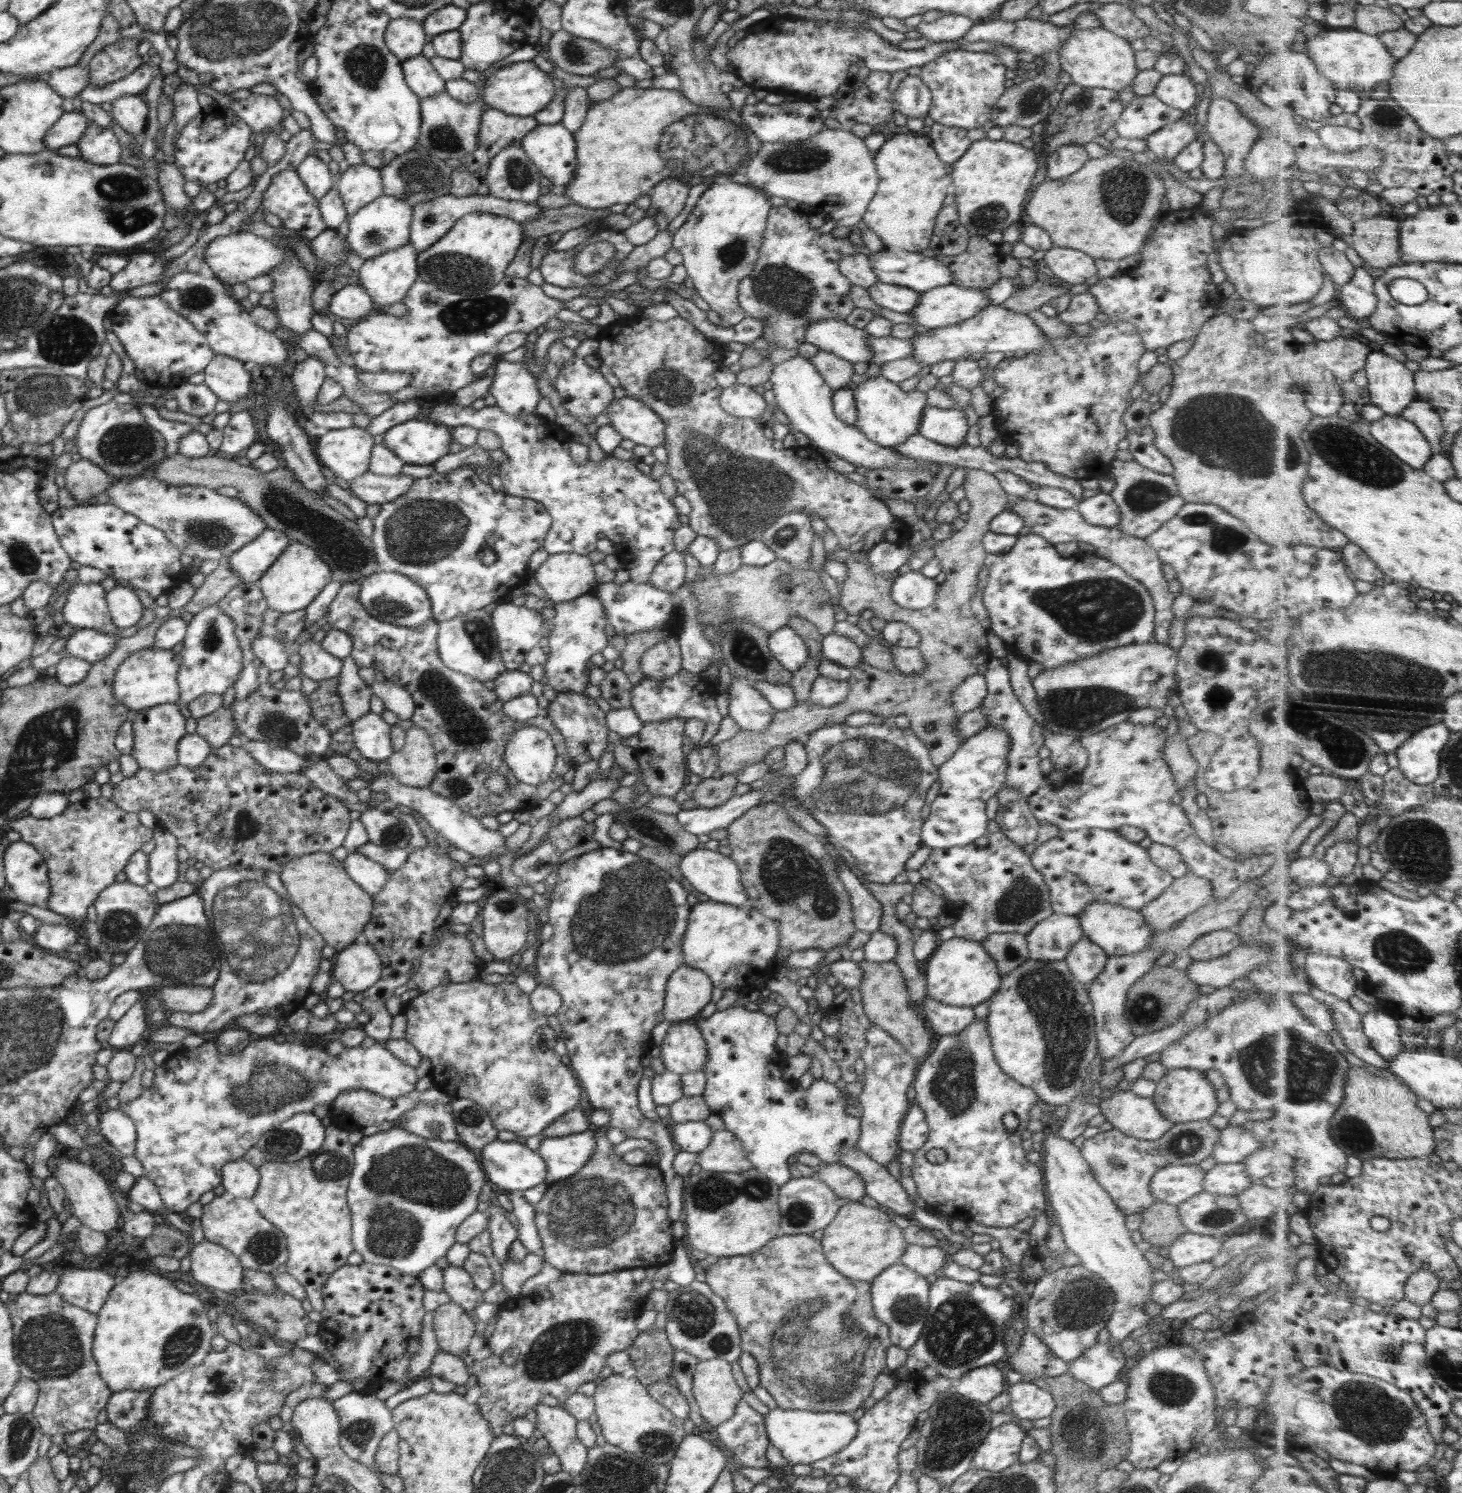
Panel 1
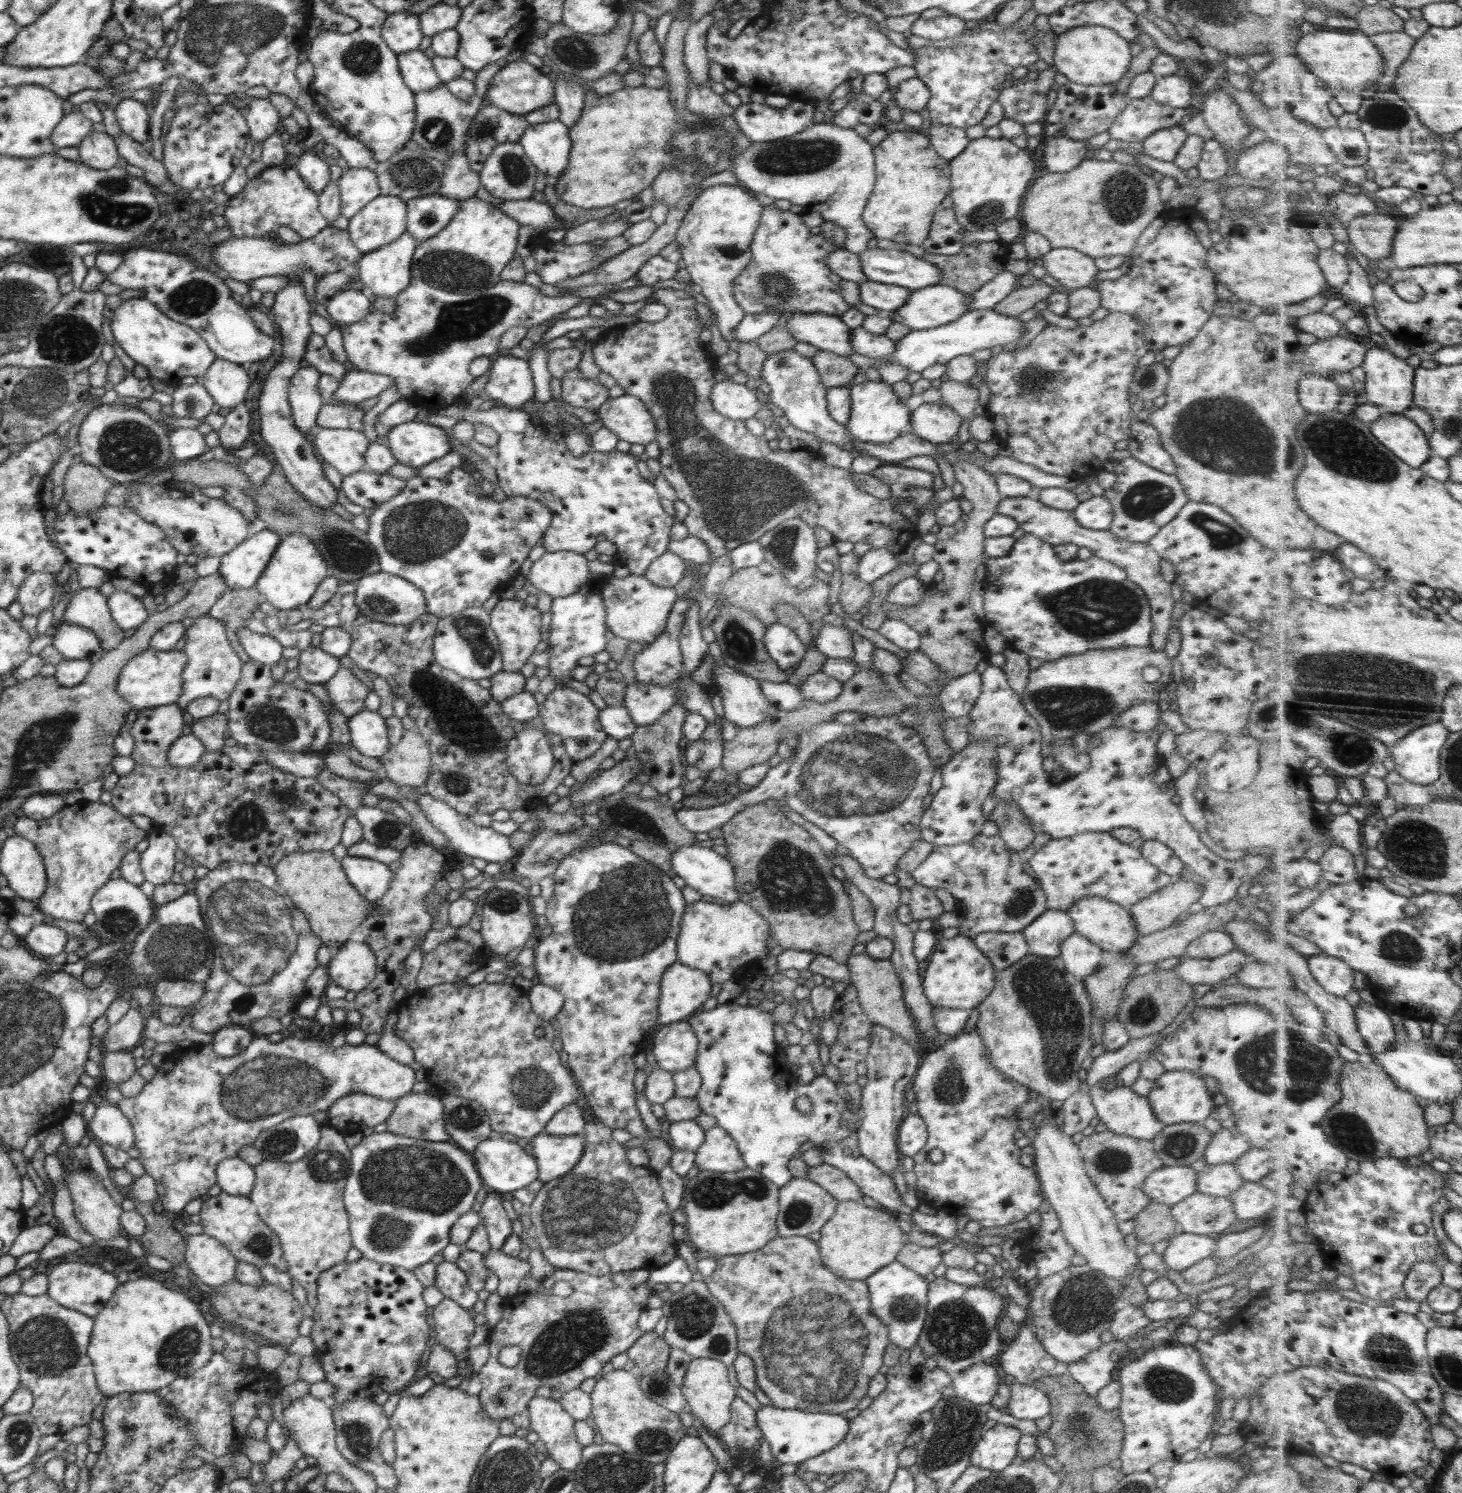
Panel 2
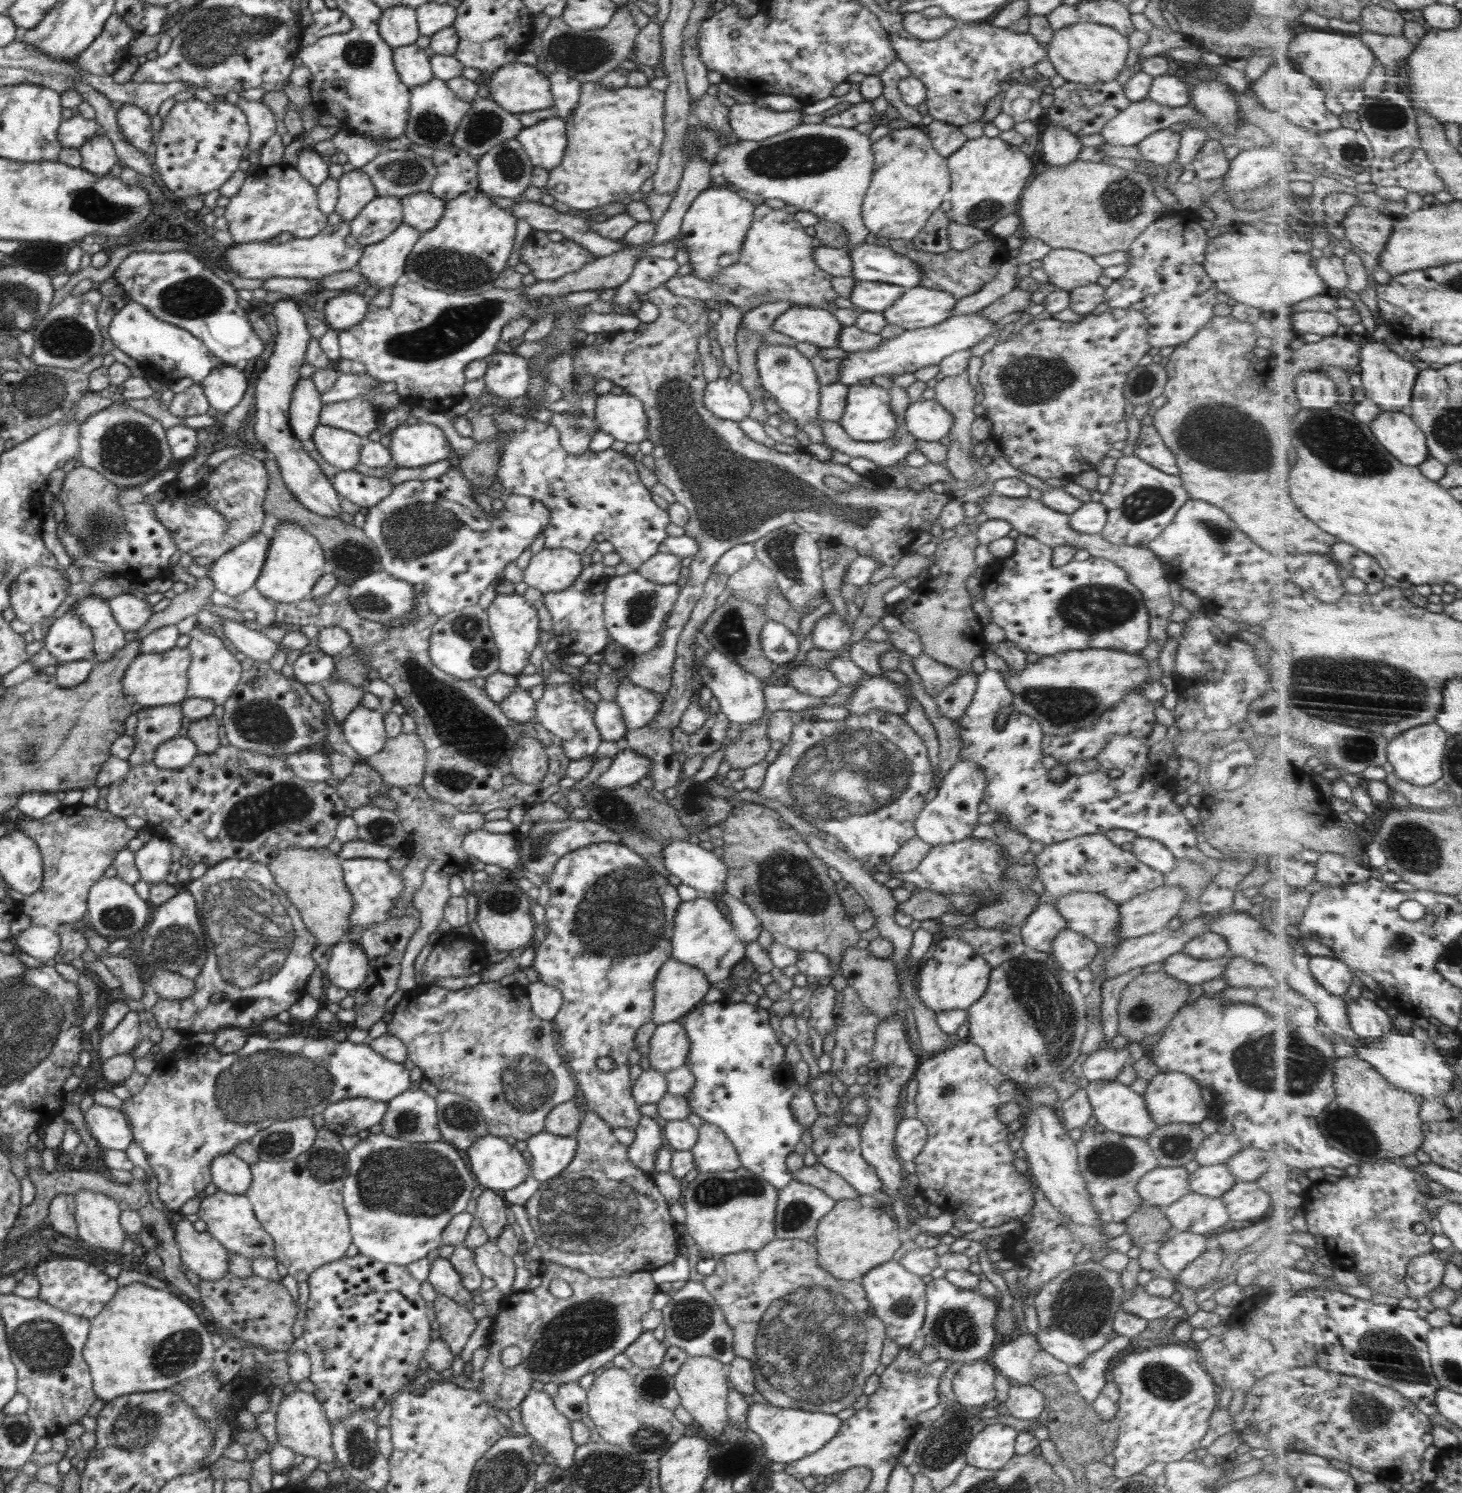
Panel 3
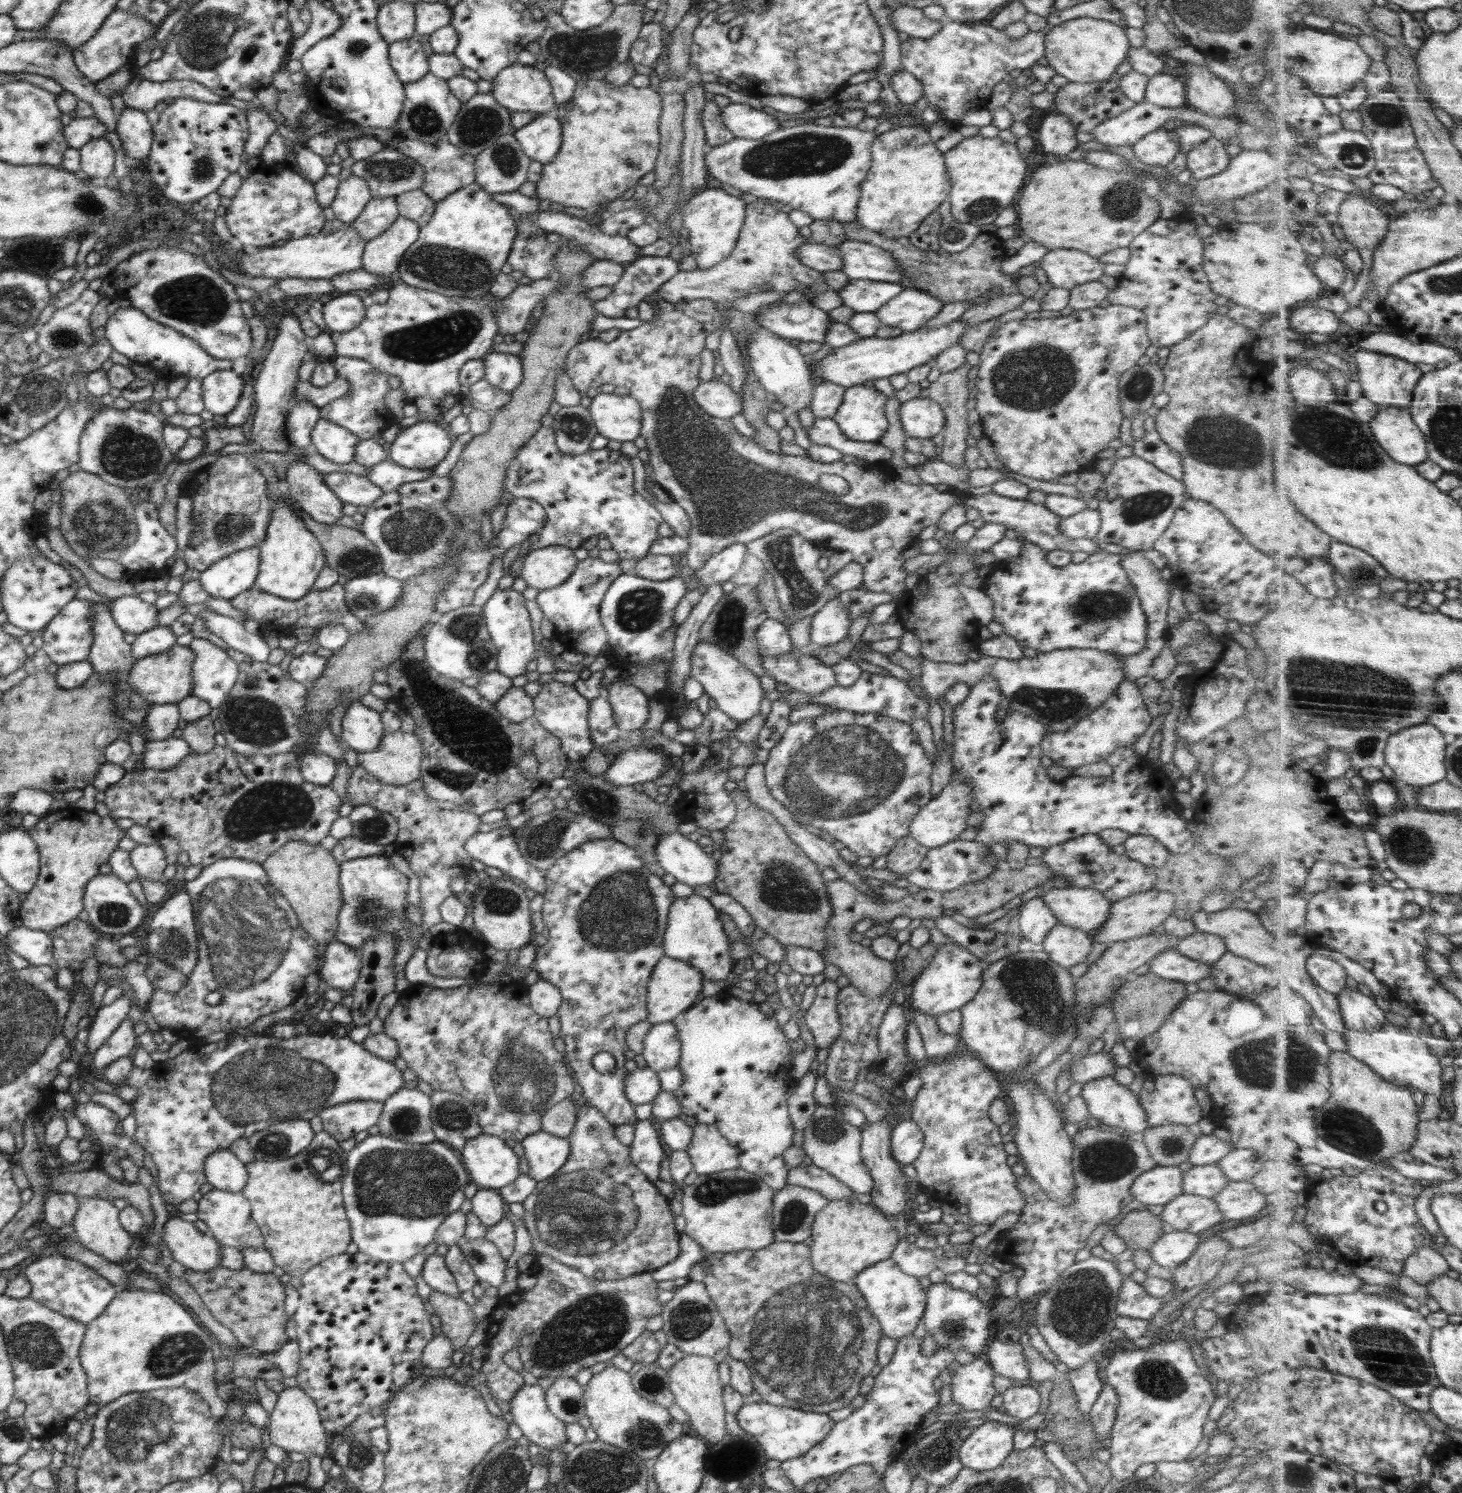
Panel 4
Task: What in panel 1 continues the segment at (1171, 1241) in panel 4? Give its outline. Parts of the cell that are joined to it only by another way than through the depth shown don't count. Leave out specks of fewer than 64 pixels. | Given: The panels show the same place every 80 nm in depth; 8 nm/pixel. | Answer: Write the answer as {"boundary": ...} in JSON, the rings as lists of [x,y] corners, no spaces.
{"boundary":[[[1186,1232],[1168,1246],[1169,1260],[1179,1269],[1198,1262],[1208,1262],[1218,1254],[1222,1243],[1212,1236]]]}

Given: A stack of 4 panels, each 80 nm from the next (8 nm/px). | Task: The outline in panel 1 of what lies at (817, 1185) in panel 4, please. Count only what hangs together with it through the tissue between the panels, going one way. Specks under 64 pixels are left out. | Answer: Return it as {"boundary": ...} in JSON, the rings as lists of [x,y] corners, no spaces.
{"boundary":[[[823,1164],[816,1169],[814,1177],[828,1184],[840,1198],[860,1202],[867,1195],[863,1180],[857,1172],[842,1164]]]}

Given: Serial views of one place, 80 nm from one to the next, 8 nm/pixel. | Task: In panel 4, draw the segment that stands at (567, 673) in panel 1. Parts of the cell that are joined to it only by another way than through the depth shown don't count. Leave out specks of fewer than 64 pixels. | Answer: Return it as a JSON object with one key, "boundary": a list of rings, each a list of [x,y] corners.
{"boundary":[[[587,557],[579,561],[571,572],[569,579],[564,584],[558,585],[554,588],[545,588],[538,591],[536,602],[540,607],[544,617],[548,618],[555,627],[555,636],[553,641],[561,646],[561,649],[566,651],[573,651],[582,653],[583,655],[596,656],[607,646],[608,634],[602,625],[602,618],[600,617],[600,606],[608,587],[618,578],[622,573],[619,567],[619,562],[604,562],[600,557]]]}

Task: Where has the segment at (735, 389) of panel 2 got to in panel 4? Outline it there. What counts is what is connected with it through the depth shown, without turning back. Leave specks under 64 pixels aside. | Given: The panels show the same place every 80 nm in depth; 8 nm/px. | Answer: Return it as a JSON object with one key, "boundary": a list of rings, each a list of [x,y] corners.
{"boundary":[[[719,379],[701,381],[694,389],[694,401],[708,414],[719,419],[730,419],[735,414],[740,414],[744,410],[744,400],[740,394],[736,394],[729,383],[722,383]]]}

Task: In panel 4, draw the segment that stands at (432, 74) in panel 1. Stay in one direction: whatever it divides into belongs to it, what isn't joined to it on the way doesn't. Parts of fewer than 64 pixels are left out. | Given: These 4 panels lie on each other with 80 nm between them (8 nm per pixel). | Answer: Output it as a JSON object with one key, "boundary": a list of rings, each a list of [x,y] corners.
{"boundary":[[[416,37],[389,44],[389,63],[403,82],[420,80],[429,73],[428,56]]]}

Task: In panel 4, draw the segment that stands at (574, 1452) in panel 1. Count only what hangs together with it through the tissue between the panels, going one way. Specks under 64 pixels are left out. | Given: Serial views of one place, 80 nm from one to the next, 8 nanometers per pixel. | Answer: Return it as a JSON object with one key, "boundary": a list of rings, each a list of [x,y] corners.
{"boundary":[[[523,1383],[518,1392],[515,1392],[513,1399],[509,1400],[509,1403],[514,1424],[522,1430],[523,1435],[531,1443],[537,1444],[542,1452],[558,1447],[565,1456],[568,1454],[571,1445],[567,1440],[565,1431],[567,1423],[550,1412],[545,1399],[545,1390],[540,1385]]]}

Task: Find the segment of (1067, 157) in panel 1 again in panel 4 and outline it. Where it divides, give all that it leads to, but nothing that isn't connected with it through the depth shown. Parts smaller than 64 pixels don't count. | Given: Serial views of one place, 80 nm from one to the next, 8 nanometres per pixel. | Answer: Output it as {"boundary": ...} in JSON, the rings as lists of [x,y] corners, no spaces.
{"boundary":[[[1047,110],[1043,113],[1043,119],[1036,142],[1045,154],[1063,157],[1078,148],[1080,143],[1076,139],[1076,132],[1064,116]]]}

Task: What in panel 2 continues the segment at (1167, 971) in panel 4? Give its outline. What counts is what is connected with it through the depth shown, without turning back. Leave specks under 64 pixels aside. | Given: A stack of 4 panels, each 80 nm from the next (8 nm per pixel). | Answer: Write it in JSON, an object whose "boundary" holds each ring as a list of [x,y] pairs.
{"boundary":[[[1236,948],[1213,959],[1192,958],[1184,954],[1174,970],[1182,980],[1192,985],[1211,985],[1234,976],[1244,963],[1252,960],[1251,956]]]}

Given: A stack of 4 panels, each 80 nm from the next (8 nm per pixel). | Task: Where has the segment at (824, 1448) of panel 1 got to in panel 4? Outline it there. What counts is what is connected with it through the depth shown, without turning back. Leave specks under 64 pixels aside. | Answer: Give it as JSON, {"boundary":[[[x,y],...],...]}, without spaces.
{"boundary":[[[747,1401],[739,1408],[736,1420],[753,1442],[763,1449],[768,1459],[784,1460],[803,1456],[829,1435],[834,1421],[826,1413],[806,1412],[797,1408],[779,1407],[767,1402]]]}

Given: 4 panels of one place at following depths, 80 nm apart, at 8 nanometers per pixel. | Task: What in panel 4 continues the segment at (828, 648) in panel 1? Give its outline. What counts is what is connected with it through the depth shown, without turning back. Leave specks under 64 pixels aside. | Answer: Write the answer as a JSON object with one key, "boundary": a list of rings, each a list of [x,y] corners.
{"boundary":[[[839,598],[828,600],[824,608],[812,618],[811,642],[821,647],[836,646],[848,636],[850,624],[849,614],[841,600]]]}

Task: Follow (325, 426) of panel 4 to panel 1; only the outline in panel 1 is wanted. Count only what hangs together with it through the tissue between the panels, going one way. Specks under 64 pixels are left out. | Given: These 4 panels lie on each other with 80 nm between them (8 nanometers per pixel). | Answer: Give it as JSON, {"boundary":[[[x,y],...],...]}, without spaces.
{"boundary":[[[354,426],[328,431],[319,436],[314,449],[322,466],[327,466],[336,477],[350,482],[369,471],[370,455],[374,445],[373,434],[370,434],[366,429]]]}

